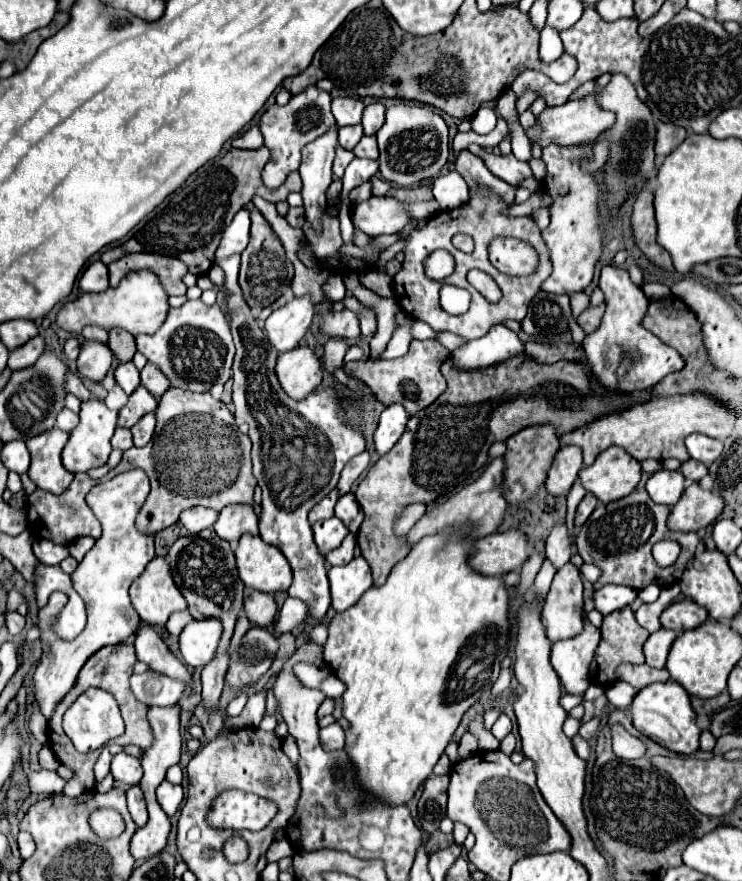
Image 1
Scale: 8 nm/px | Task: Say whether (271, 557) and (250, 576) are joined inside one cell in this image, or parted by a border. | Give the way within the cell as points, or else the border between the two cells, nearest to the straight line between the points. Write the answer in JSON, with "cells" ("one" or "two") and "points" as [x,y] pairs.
{"cells":"one","points":[[271,565]]}

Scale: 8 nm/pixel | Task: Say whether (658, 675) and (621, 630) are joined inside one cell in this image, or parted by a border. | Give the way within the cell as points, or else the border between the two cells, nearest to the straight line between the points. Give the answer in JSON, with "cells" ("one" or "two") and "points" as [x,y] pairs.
{"cells":"two","points":[[617,679],[616,669],[621,664],[631,663],[641,665],[646,663]]}

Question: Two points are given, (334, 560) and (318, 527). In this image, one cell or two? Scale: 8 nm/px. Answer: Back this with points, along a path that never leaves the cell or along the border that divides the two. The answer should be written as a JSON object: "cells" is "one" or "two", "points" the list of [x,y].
{"cells":"two","points":[[324,557],[326,557],[327,552],[330,552],[331,550],[338,548],[341,545],[341,542],[343,542],[343,540],[348,535],[351,535]]}

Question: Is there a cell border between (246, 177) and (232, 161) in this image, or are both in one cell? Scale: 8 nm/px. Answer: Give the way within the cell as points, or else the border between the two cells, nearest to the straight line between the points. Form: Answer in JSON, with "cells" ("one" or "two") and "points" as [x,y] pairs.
{"cells":"one","points":[[237,170]]}

